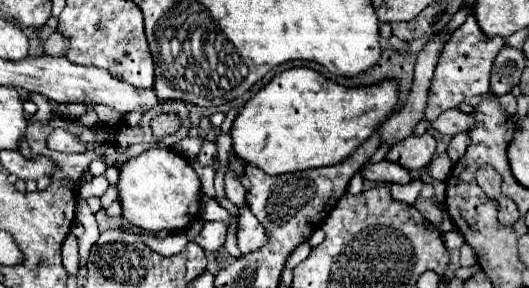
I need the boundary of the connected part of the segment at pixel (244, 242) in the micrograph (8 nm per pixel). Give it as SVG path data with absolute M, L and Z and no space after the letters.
M246 205L240 209L240 223L238 223L236 239L238 239L238 249L242 251L242 255L260 249L264 241L268 239L264 233L264 227L256 221L256 217L250 213Z

